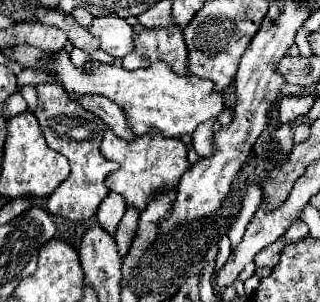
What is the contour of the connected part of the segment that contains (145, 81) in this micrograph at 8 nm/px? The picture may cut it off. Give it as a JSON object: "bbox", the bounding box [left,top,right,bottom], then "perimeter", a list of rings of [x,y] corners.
{"bbox":[50,51,228,137],"perimeter":[[[66,51],[56,53],[58,61],[50,69],[58,75],[62,87],[70,93],[86,95],[100,93],[110,97],[114,103],[124,107],[128,121],[132,123],[134,135],[150,135],[150,131],[158,131],[164,137],[184,137],[192,135],[194,129],[210,119],[218,119],[224,109],[228,109],[226,93],[218,93],[214,83],[208,79],[200,79],[194,75],[178,75],[172,71],[168,63],[152,63],[152,67],[128,71],[122,65],[96,65],[92,73],[86,73],[82,67],[74,67],[70,63],[70,55]]]}

